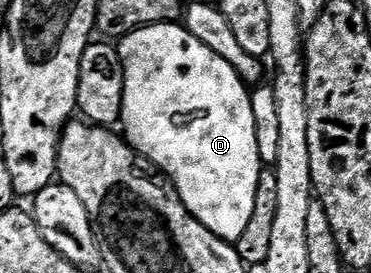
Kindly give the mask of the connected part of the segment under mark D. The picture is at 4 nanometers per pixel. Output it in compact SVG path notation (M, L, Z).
M180 22L135 29L135 33L127 33L121 38L116 48L123 61L123 109L119 127L125 142L140 158L142 155L143 158L150 159L159 170L169 174L168 182L173 190L179 193L183 205L187 205L187 209L204 227L211 229L215 237L236 245L239 237L243 237L247 224L251 222L251 213L255 213L255 193L259 189L259 177L263 170L259 157L259 141L255 141L255 113L251 113L250 88L238 77L235 69L231 69L231 65L223 61L223 57L211 53L211 49L207 49L207 45L203 45L203 41L199 41L199 37L192 35Z

